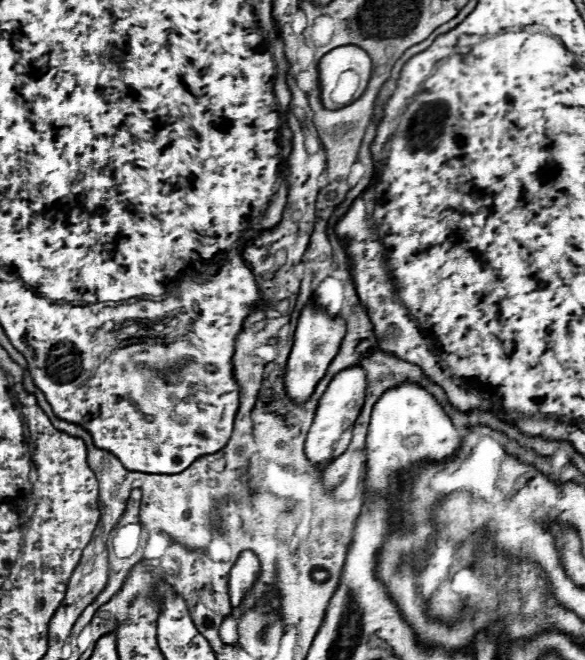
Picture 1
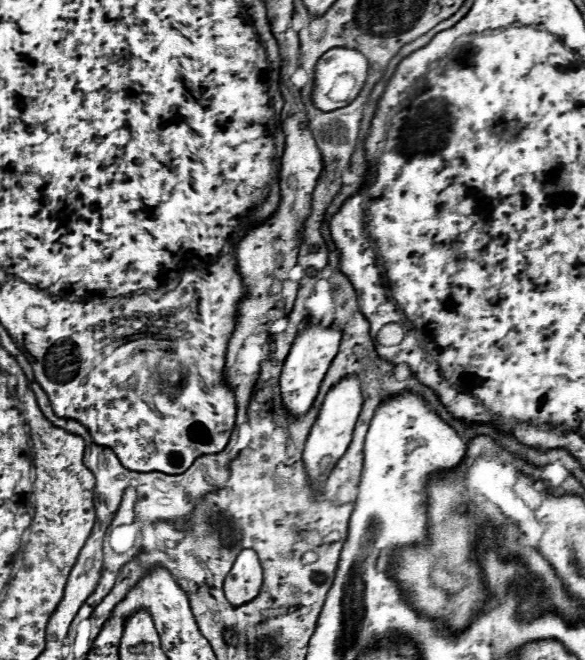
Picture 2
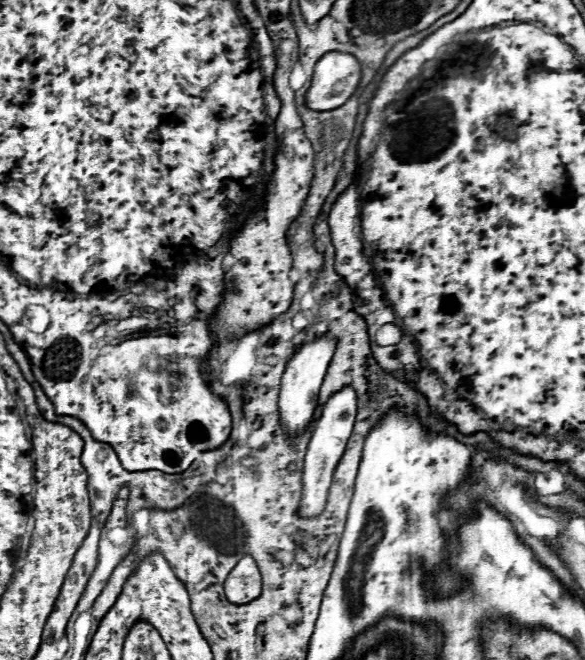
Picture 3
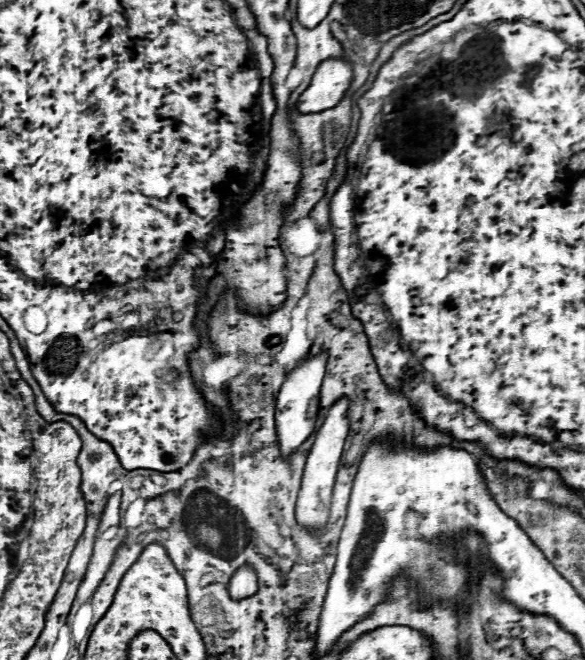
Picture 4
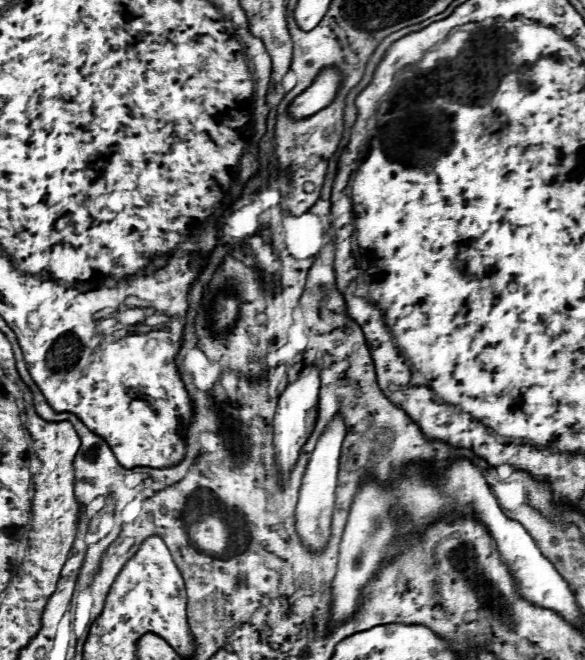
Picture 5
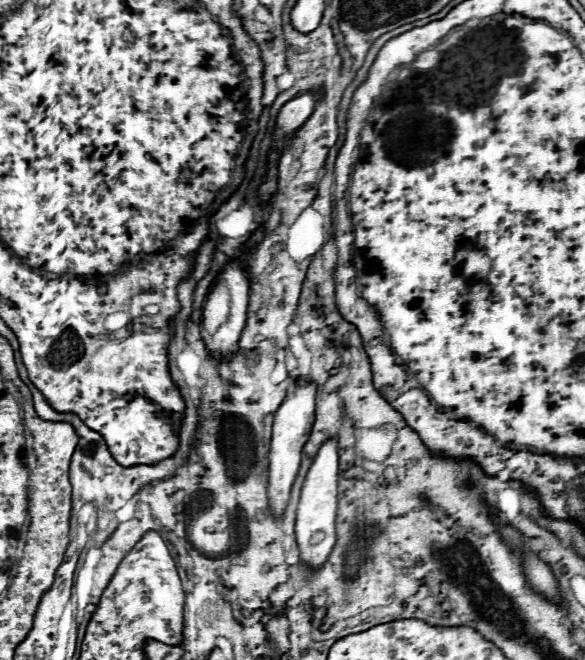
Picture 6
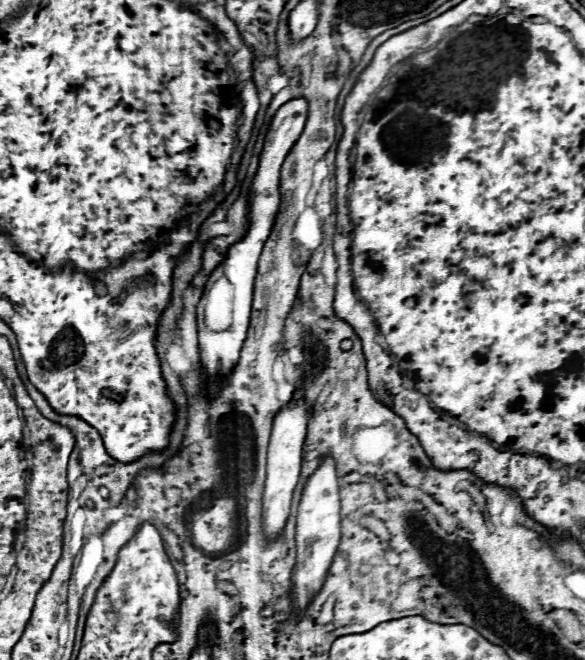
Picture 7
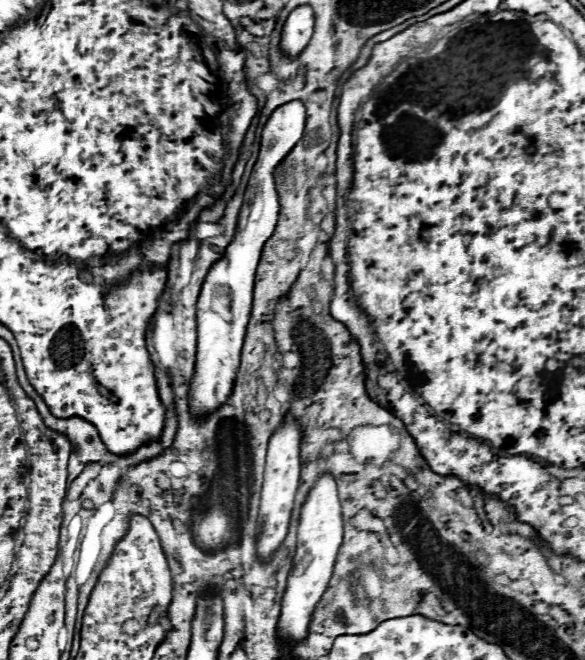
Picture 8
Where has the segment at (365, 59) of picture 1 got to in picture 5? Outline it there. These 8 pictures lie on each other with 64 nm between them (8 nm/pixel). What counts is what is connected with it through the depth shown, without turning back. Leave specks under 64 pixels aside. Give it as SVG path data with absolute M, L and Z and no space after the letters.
M338 68L322 70L318 74L318 78L314 80L314 84L292 100L292 104L288 106L288 114L294 120L302 120L302 118L308 118L308 116L316 114L318 110L326 108L334 100L336 92L340 88L340 82L342 82L342 74Z

